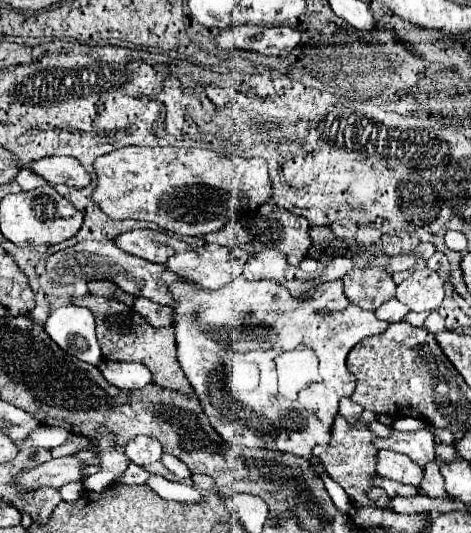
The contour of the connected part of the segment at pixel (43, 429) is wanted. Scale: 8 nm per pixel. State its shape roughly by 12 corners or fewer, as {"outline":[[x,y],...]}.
{"outline":[[38,426],[16,446],[56,448],[70,440],[60,426]]}

